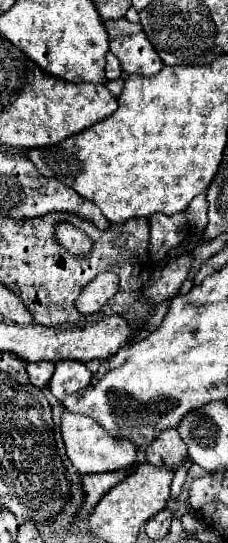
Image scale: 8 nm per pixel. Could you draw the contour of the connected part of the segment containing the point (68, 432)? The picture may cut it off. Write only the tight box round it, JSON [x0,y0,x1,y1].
[61,411,137,475]

